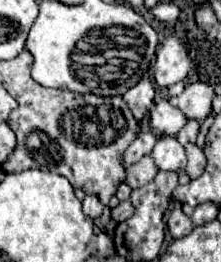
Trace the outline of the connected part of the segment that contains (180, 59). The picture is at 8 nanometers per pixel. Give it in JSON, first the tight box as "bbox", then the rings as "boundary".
{"bbox":[153,37,191,89],"boundary":[[[177,37],[165,39],[157,51],[157,61],[153,69],[155,85],[165,89],[177,81],[183,81],[189,73],[189,67],[191,61],[185,45]]]}

